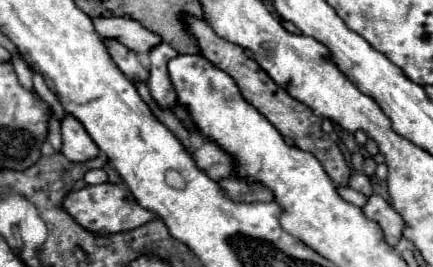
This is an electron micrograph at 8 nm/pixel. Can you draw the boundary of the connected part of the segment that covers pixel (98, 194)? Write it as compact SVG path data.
M114 183L86 185L78 191L70 191L62 201L62 209L68 211L68 215L72 215L72 219L80 227L84 227L86 231L96 233L96 235L130 231L130 229L136 229L136 227L140 227L140 225L144 225L156 217L152 211L140 207L128 189L122 189L120 185L114 185Z

